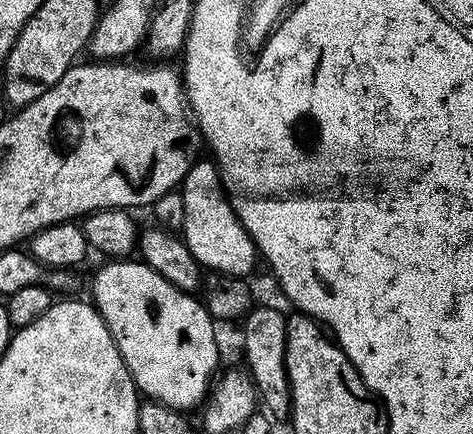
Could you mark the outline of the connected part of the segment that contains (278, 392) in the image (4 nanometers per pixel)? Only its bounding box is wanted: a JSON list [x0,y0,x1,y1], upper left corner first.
[241,304,291,418]

